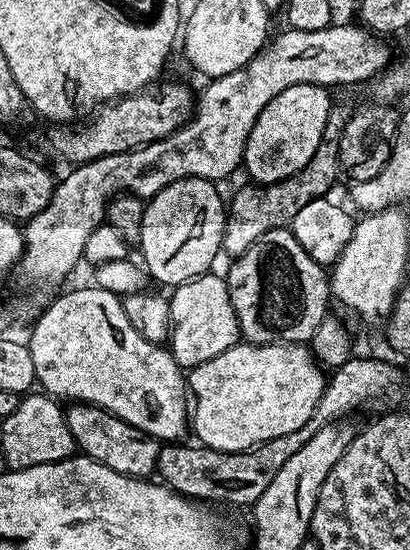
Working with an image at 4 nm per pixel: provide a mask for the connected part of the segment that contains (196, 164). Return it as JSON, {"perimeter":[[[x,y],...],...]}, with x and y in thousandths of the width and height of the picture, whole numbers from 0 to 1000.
{"perimeter":[[[812,42],[795,55],[717,55],[695,49],[661,67],[637,87],[632,98],[617,105],[595,124],[571,127],[549,138],[529,138],[510,144],[507,153],[490,167],[473,189],[473,202],[459,220],[424,244],[395,251],[385,258],[349,262],[298,280],[268,280],[237,291],[222,291],[207,298],[188,298],[156,329],[139,333],[127,344],[122,367],[112,367],[112,382],[83,389],[76,400],[56,409],[59,458],[49,465],[44,496],[49,509],[68,524],[88,531],[134,533],[146,515],[176,495],[185,478],[205,473],[210,455],[210,433],[244,407],[256,405],[256,385],[266,365],[290,351],[320,351],[344,360],[368,360],[385,353],[415,331],[434,331],[444,324],[493,324],[520,331],[539,331],[563,316],[573,305],[588,304],[600,258],[610,251],[610,236],[639,207],[644,195],[688,164],[729,153],[773,153],[802,164],[817,162],[817,153],[878,153],[905,147],[927,136],[946,122],[959,107],[961,95],[944,87],[939,75],[920,60],[898,56],[876,42],[829,44]]]}

